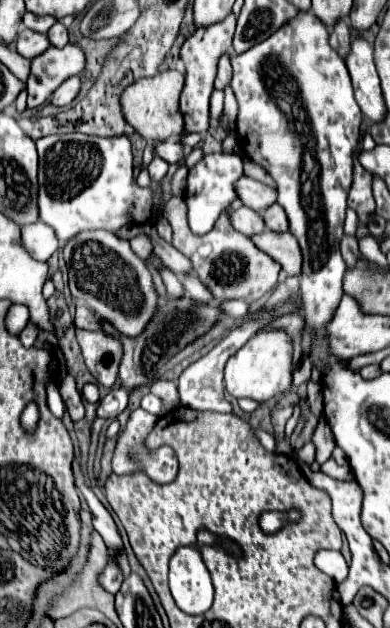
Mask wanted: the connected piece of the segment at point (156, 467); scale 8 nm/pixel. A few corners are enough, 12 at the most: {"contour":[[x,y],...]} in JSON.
{"contour":[[132,412],[112,455],[116,475],[142,471],[156,483],[178,473],[172,447],[146,449],[157,417]]}

